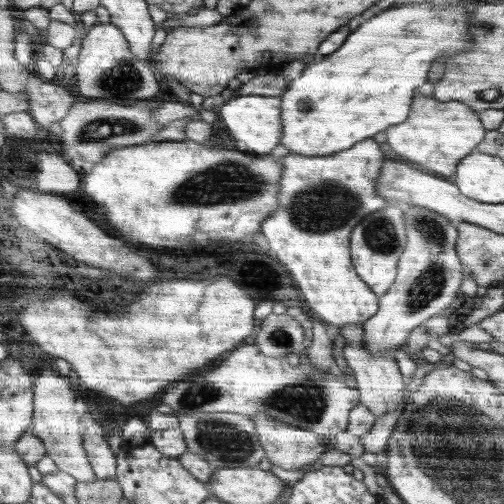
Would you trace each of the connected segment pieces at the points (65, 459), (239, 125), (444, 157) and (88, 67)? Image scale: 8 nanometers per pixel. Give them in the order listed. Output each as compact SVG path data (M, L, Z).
M49 362L40 366L44 368L35 380L35 418L32 419L30 433L42 440L47 456L52 458L59 471L70 474L77 482L94 482L96 475L82 448L82 427L78 414L74 412L74 394L68 386L68 378L58 376Z
M234 96L219 108L216 113L226 126L227 134L243 150L254 155L268 155L273 148L280 144L283 138L283 121L280 120L280 111L283 110L283 101L275 96Z
M416 94L412 100L412 116L396 128L388 128L386 144L390 146L393 157L413 163L428 172L451 178L460 164L460 160L478 149L484 140L487 129L484 128L478 112L474 112L463 102L438 102L428 96Z
M96 23L85 33L80 47L80 55L78 55L78 63L76 63L75 75L75 90L78 90L80 96L114 102L114 104L124 104L124 106L130 106L130 104L140 102L140 100L152 100L162 90L156 71L151 65L144 64L135 57L135 54L131 52L131 45L128 44L126 36L122 34L122 30L112 23Z

